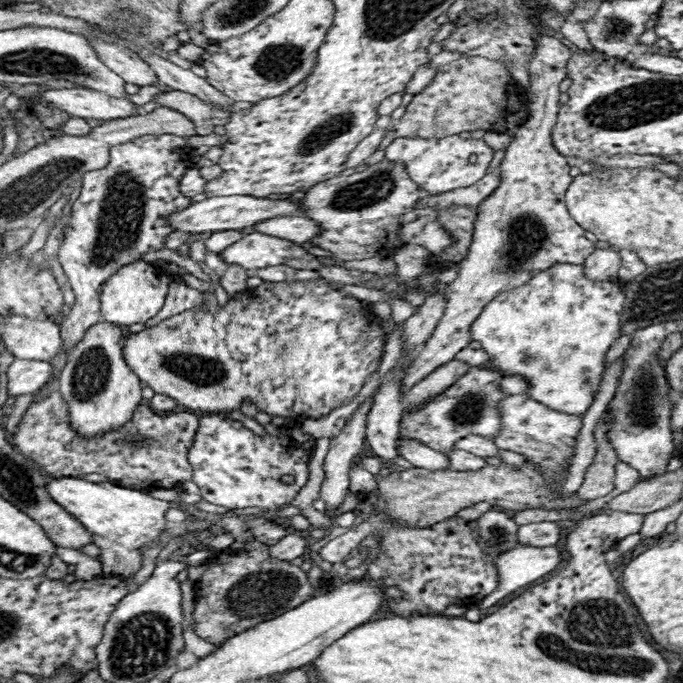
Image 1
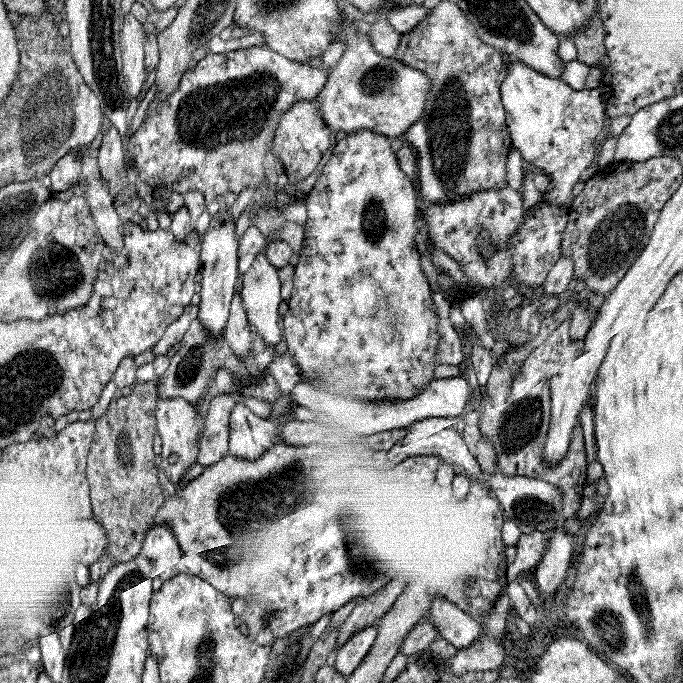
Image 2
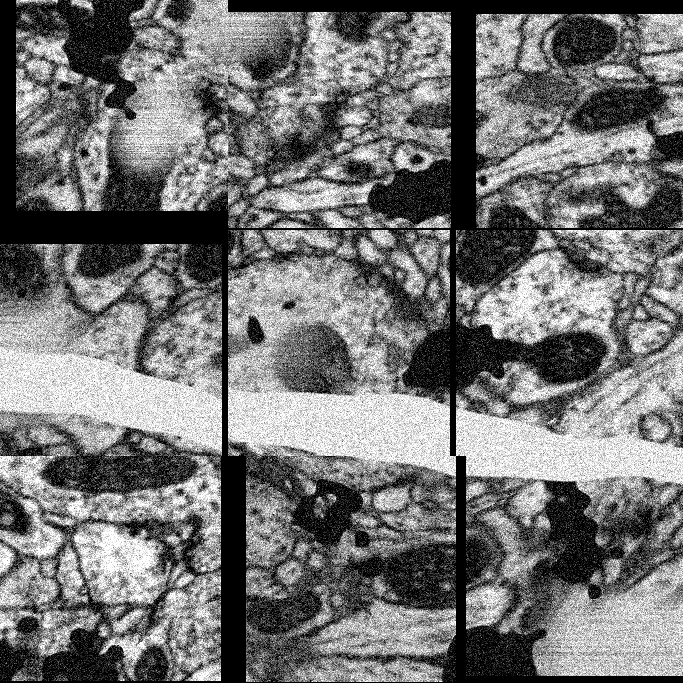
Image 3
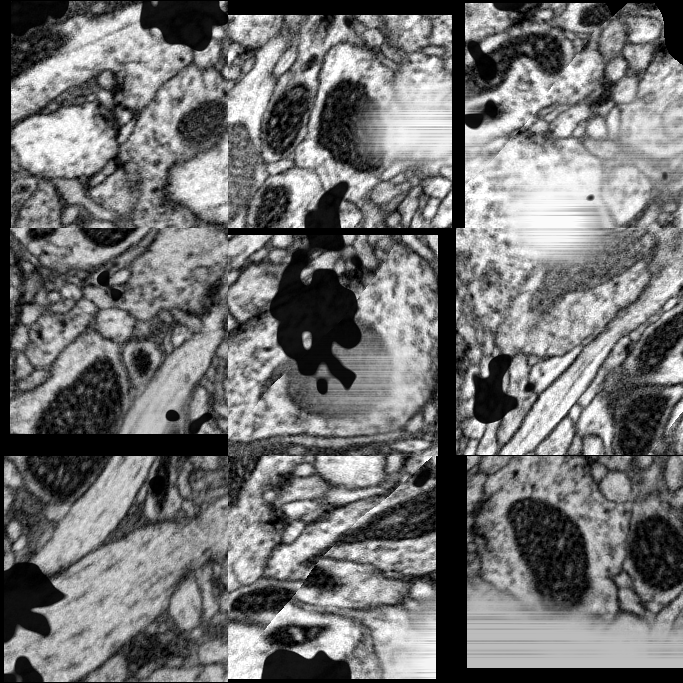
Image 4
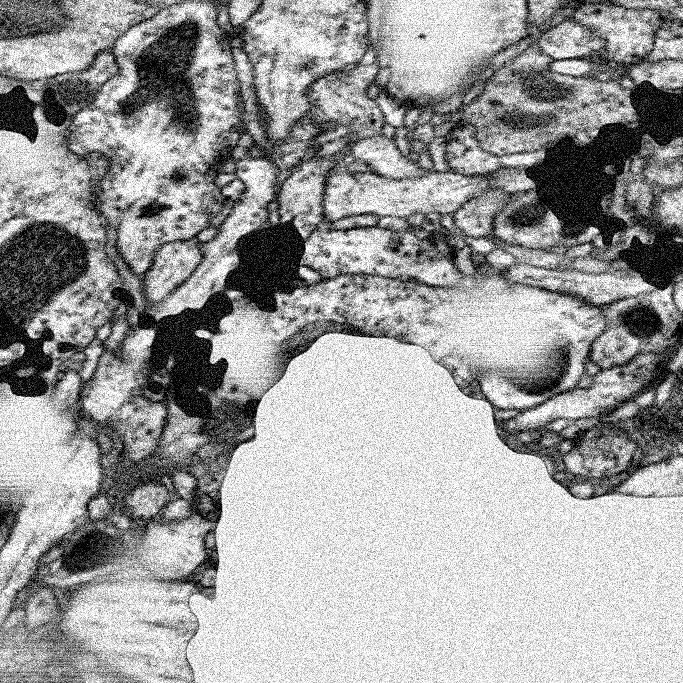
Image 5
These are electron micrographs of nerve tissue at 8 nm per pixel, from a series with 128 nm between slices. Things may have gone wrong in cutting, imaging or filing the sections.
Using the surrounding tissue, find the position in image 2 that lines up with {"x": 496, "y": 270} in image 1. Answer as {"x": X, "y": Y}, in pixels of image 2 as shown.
{"x": 286, "y": 479}

